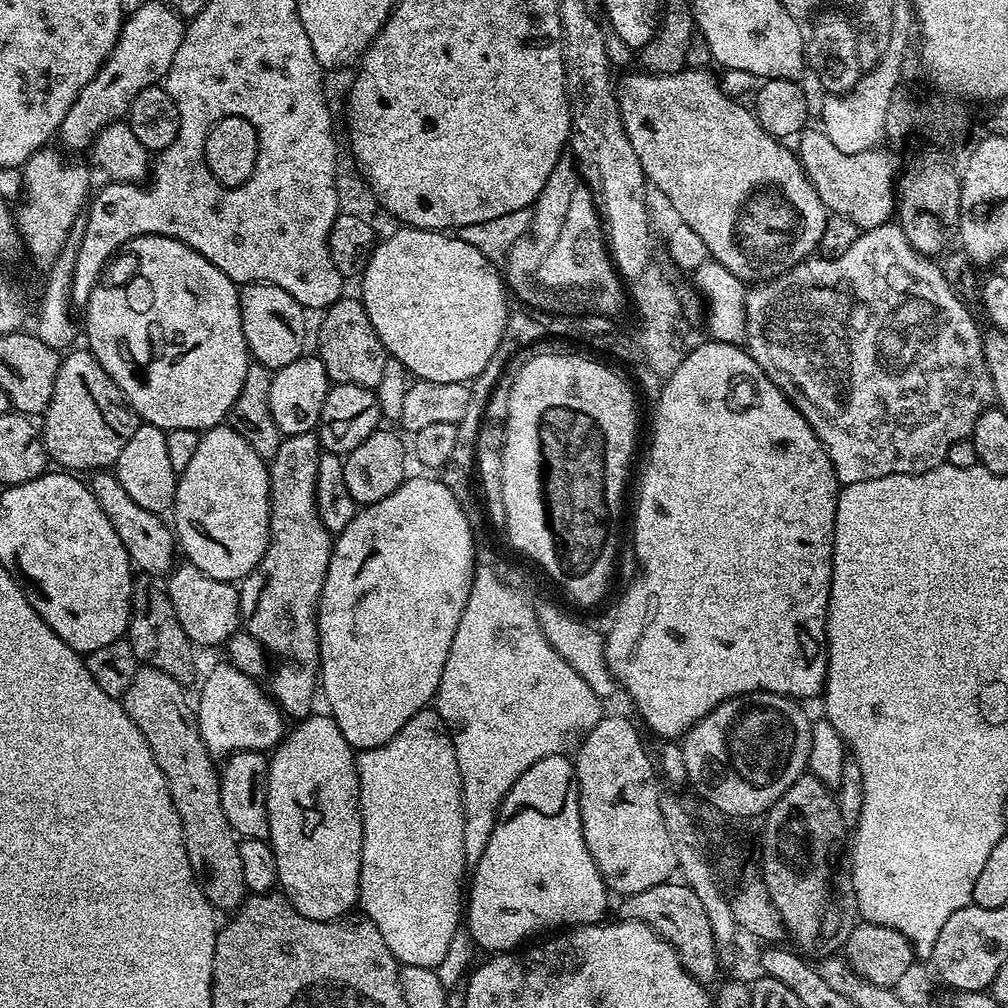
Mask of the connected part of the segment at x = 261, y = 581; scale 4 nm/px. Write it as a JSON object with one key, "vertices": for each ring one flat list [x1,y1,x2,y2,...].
{"vertices":[[315,431,307,432,306,434,294,434,293,436,285,436,280,441,278,446,278,454,274,454,274,458,268,464,268,478,270,481,270,498,272,499,272,509,270,510,270,526,268,527,268,549,266,554,260,560,260,564,256,567,255,572,245,576,240,589,240,619,242,621,243,631,250,635,259,644,264,645,269,653,272,652,281,660,284,665,281,668,276,668,272,672,272,688,270,687,270,695,277,704,280,705,280,711,285,717,303,718,313,711,312,699,317,699,318,696,318,673,320,670,320,635,318,634,318,626,316,625,316,614,320,611,320,595,322,594,322,586,326,578,326,570,330,566,330,554,332,553,332,545,334,543,333,533,326,530,326,526,322,522,322,518,318,514,318,506,316,505,316,483,318,482,318,462,320,461,320,438]]}

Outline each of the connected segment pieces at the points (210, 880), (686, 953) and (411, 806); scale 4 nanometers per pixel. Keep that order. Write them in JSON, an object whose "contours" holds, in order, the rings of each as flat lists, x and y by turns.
{"contours":[[[147,666,137,667,134,682,125,690,122,703,126,714,142,730,142,738,150,746,162,774,168,780,170,798,174,802,174,810,178,810,178,818,182,822,182,834,186,842,186,854,190,858,190,866,200,881,200,889,206,898,217,910,235,910,244,903,246,889,242,878,242,858,238,854,240,840,236,832,226,822,226,813,222,811,222,798,220,797,220,777,213,756,206,750,206,742,202,742,202,734,196,725,196,714,193,705,188,704,185,685,179,684,170,674,162,674,162,670,154,670]],[[683,882,672,883,650,886,650,890,642,890,633,896,623,897,619,901,619,915,625,920,637,920,646,928,651,928,653,933,676,953,676,959,682,962,684,972,691,976,693,981,708,986,707,984,716,976,716,957,718,957,710,921,706,916,705,907,691,887]],[[431,707,422,709,390,742,386,742,377,748,365,748,356,756,356,773,360,783,360,817,362,818,362,866,360,867,360,899,359,907,363,915,378,926,378,934,390,946,390,954,404,966,422,966,434,968,446,954,450,946,450,938,454,938,456,932,462,928,462,885,466,880,466,865,464,863,464,851,462,850,462,826,464,825,464,803,462,802,462,782,458,770,458,758,454,754,454,742,450,738,447,726,439,712]]]}

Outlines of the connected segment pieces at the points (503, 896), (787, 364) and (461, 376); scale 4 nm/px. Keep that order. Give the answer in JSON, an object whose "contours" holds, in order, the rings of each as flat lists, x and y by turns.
{"contours":[[[564,754,534,762,534,766,530,766,530,770,526,770,506,794,496,815,490,842,486,842,482,858,478,858,471,869,470,883,466,888,466,931,472,936,473,945,477,949,485,948,488,954,499,954,519,949,528,942,523,940,547,928,567,930,573,926,599,925,608,908,608,899,608,887,586,846,575,763]],[[889,222,861,231,854,244,837,257,825,259,819,254,813,255,780,276,774,276,767,282,753,283,746,291,746,351,752,355,754,362,758,362,758,366,762,366,766,378,770,378,770,382,774,382,774,386,778,386,778,390,782,390,782,394,791,400,802,418,806,418,818,442,822,442,841,485,866,482,870,478,882,478,890,474,917,476,934,470,947,461,950,446,959,440,969,439,974,422,978,422,987,408,993,407,996,395,986,370,982,330,976,326,971,310,956,297,945,269,941,265,940,269,936,263,935,259,924,256,910,246,899,223]],[[400,226,397,227,394,235,383,237,377,243,368,264,364,267,362,277,364,285,361,286,359,295,363,299,366,314,370,314,370,326,374,326,378,338,382,338,382,346,387,350,389,357,400,361,401,366,404,367,408,374,418,380,463,384,472,381,478,374,482,374,482,370,486,367,486,362,490,362,490,358,494,355,494,350,498,350,498,344,502,342,504,331,508,326,510,315,508,300,510,301,510,296,506,291,505,281,499,271,496,273,496,268,497,265,493,261,487,260,482,254,478,254,478,250,474,250,474,246,470,246,470,242,462,242,459,235,431,228]]]}

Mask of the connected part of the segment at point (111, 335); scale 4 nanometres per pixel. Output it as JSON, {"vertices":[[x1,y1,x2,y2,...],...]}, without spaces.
{"vertices":[[136,236,130,242,126,242,123,248,108,261,106,276,110,279,124,280,124,284,104,284,98,282,92,288,92,293,87,304,83,305,84,328,82,324,82,336,88,339,87,351,93,352,106,374,114,378,118,390,127,398,128,405,136,411,137,417,145,424,152,424,155,428,185,428,200,432,223,425,228,418,228,411,234,406,238,398,238,390,242,390,242,382,246,378,246,370,250,363,246,338,242,334,242,314,240,313,240,294,238,285,218,266,214,266,202,254,198,254,190,246,186,246,181,240,175,240,169,236]]}

